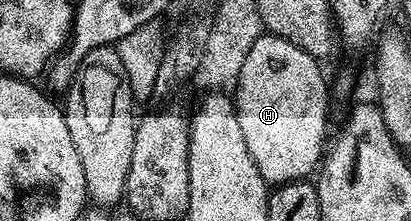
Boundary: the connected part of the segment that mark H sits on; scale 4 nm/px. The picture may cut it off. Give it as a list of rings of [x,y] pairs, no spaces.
[[[266,32],[262,35],[253,47],[247,59],[243,62],[243,69],[239,73],[238,85],[235,90],[235,104],[237,106],[237,118],[239,119],[239,127],[243,131],[243,140],[247,142],[247,151],[251,151],[251,159],[255,159],[255,167],[259,167],[259,175],[270,186],[276,187],[285,185],[289,181],[303,181],[310,176],[309,172],[316,170],[323,160],[323,150],[327,145],[327,137],[325,141],[325,116],[329,113],[329,97],[331,98],[331,89],[325,85],[325,77],[321,74],[318,58],[307,55],[307,51],[303,51],[299,47],[295,47],[295,43],[287,43],[287,39],[277,37],[275,34]]]

